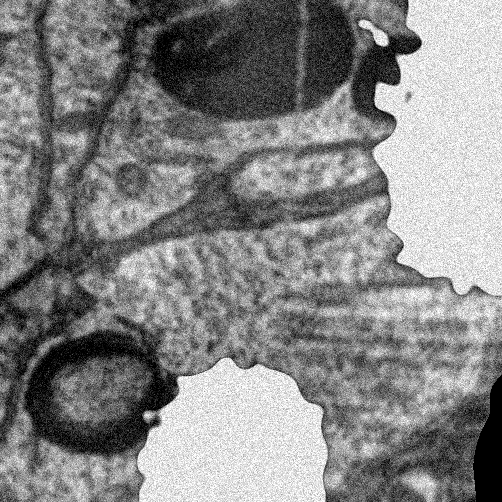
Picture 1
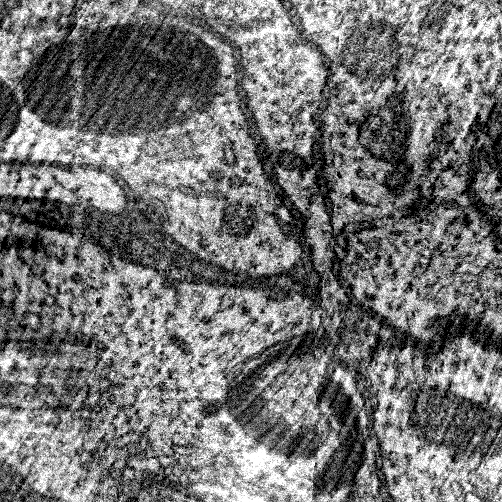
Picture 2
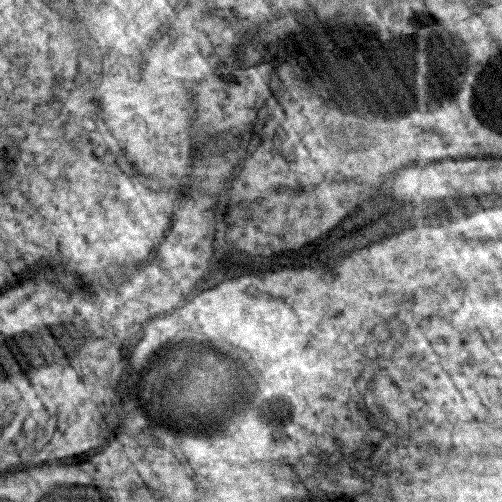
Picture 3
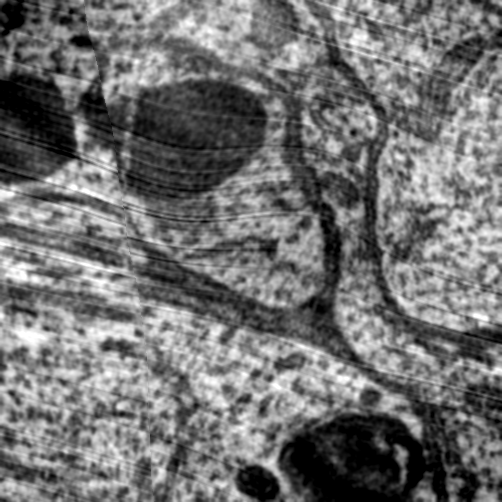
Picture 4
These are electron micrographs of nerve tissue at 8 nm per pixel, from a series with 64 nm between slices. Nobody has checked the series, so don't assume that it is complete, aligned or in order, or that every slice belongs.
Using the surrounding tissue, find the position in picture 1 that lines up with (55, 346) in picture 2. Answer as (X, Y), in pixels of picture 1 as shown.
(318, 329)

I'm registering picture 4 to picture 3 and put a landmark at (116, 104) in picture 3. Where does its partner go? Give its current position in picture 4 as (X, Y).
(437, 177)

